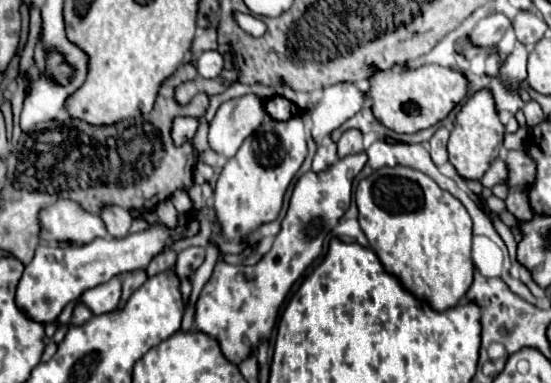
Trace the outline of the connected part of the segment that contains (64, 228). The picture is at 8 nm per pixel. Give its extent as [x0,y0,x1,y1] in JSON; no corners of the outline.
[41,201,107,245]

